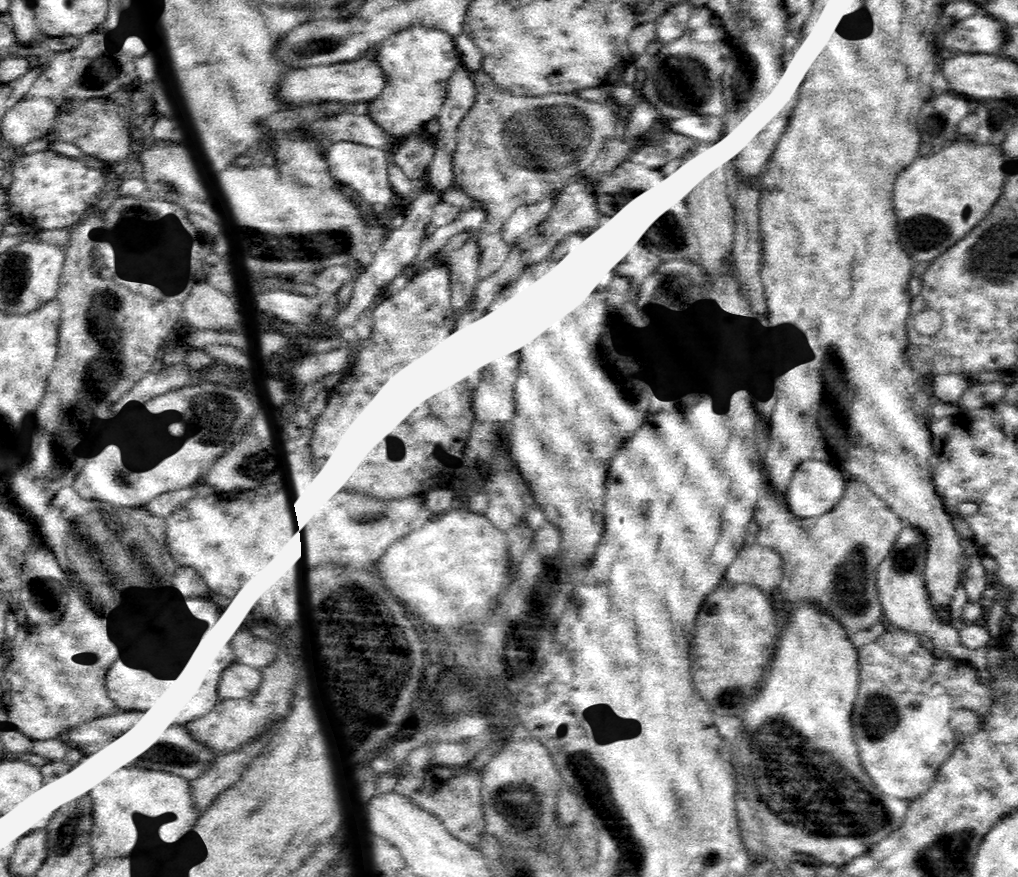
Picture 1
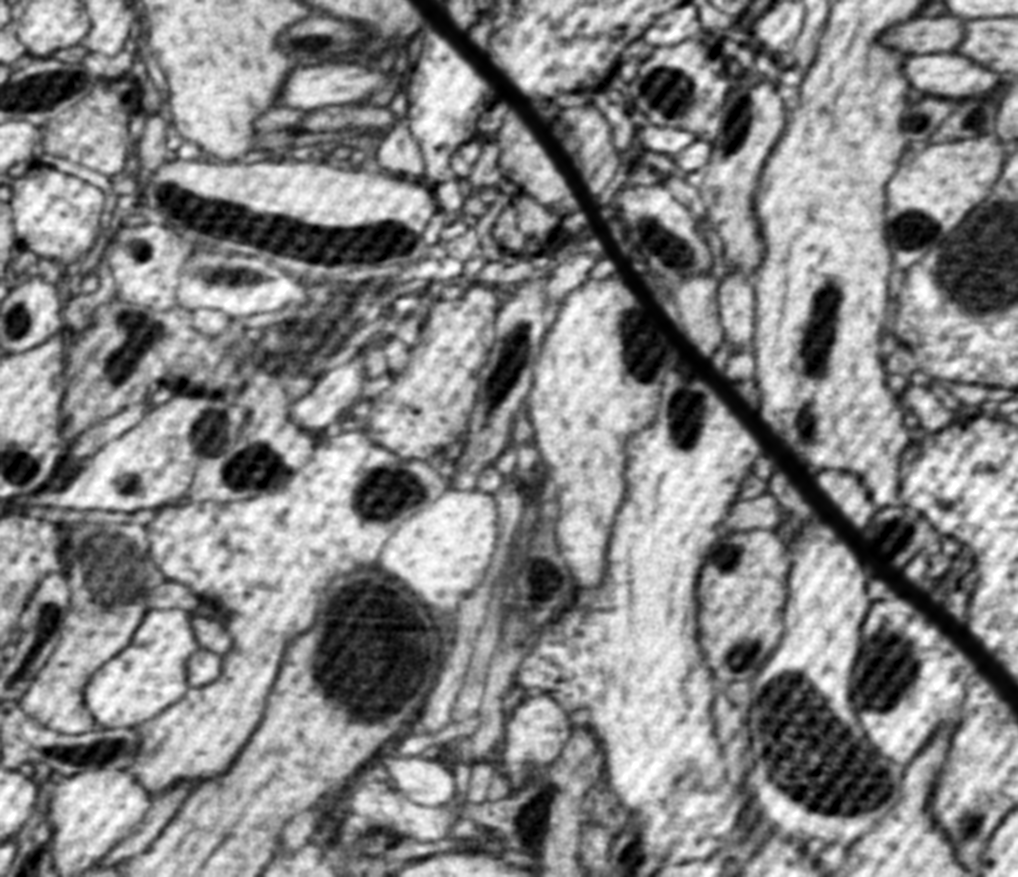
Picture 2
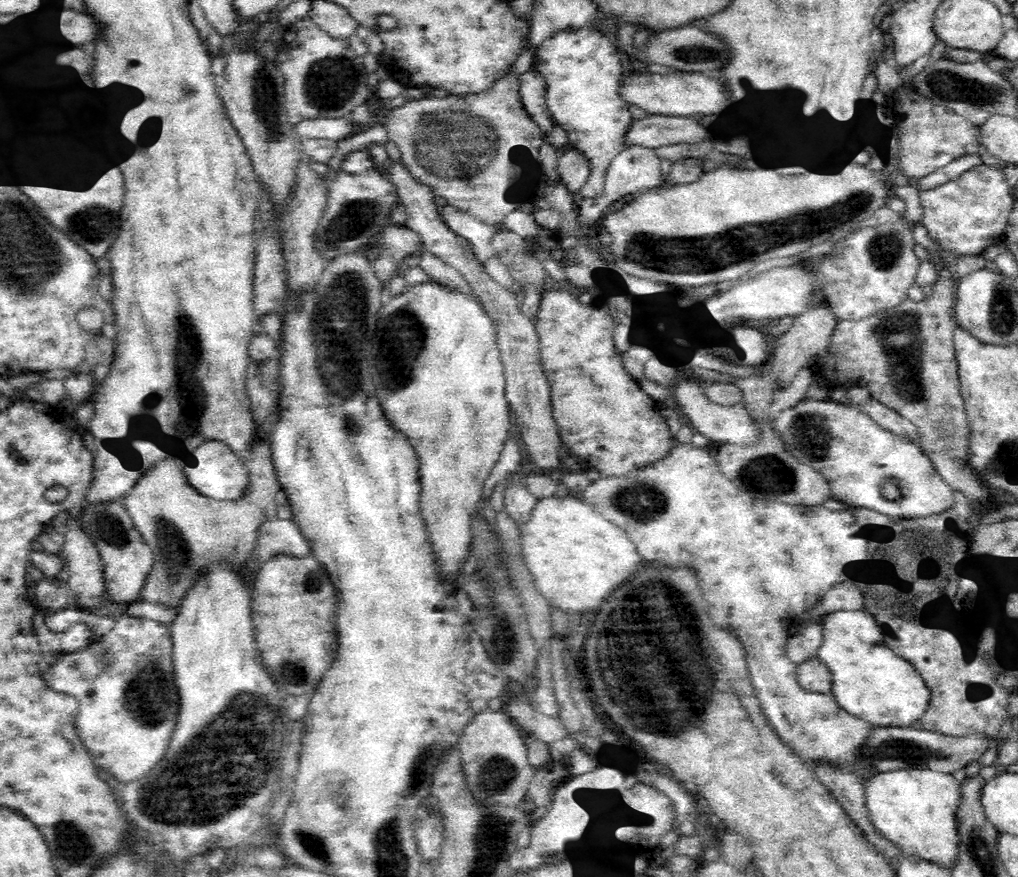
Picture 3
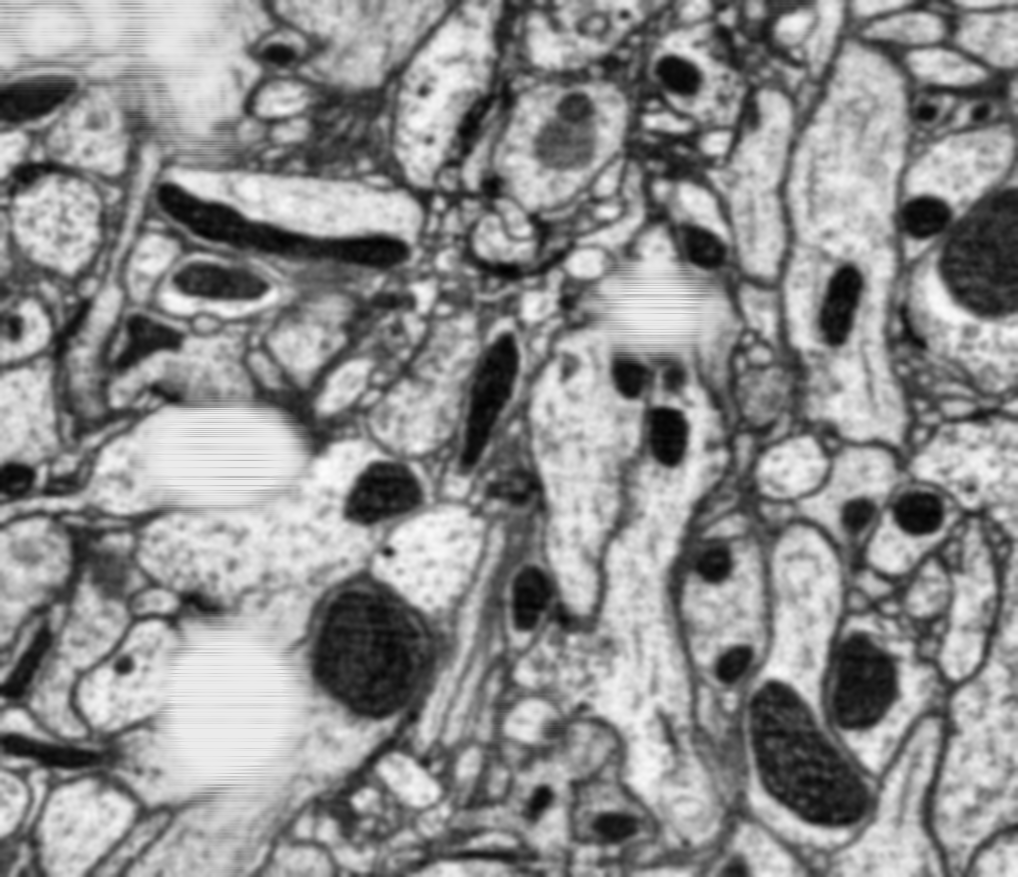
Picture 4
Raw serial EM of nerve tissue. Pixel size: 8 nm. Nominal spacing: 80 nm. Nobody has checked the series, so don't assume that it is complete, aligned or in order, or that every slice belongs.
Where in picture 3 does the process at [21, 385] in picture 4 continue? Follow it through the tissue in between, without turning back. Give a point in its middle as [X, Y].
[1012, 448]

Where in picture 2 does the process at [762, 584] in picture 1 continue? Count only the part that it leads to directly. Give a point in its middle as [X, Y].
[758, 512]

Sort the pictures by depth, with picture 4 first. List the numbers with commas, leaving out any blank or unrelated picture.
4, 2, 3, 1

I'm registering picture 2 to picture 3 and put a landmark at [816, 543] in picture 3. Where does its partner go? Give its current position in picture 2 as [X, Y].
[206, 539]

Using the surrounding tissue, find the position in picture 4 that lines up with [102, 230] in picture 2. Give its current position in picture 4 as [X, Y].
[99, 232]

